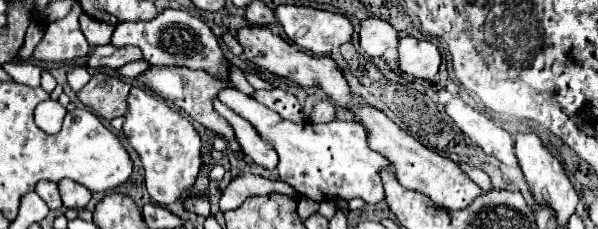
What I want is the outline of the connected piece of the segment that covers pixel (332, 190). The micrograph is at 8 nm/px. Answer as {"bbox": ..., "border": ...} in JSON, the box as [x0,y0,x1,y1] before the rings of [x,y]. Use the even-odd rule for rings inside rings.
{"bbox":[218,88,392,204],"border":[[[224,88],[218,98],[232,108],[242,118],[250,120],[256,130],[274,144],[280,162],[278,172],[280,178],[294,186],[298,194],[322,202],[322,200],[334,200],[334,198],[362,198],[366,204],[378,204],[384,200],[384,188],[380,172],[392,170],[392,164],[386,162],[386,158],[378,152],[374,152],[368,146],[368,130],[360,122],[344,122],[344,120],[332,120],[328,124],[294,124],[288,120],[282,120],[276,112],[268,110],[266,106],[258,104],[250,96],[242,94],[238,88]]]}

